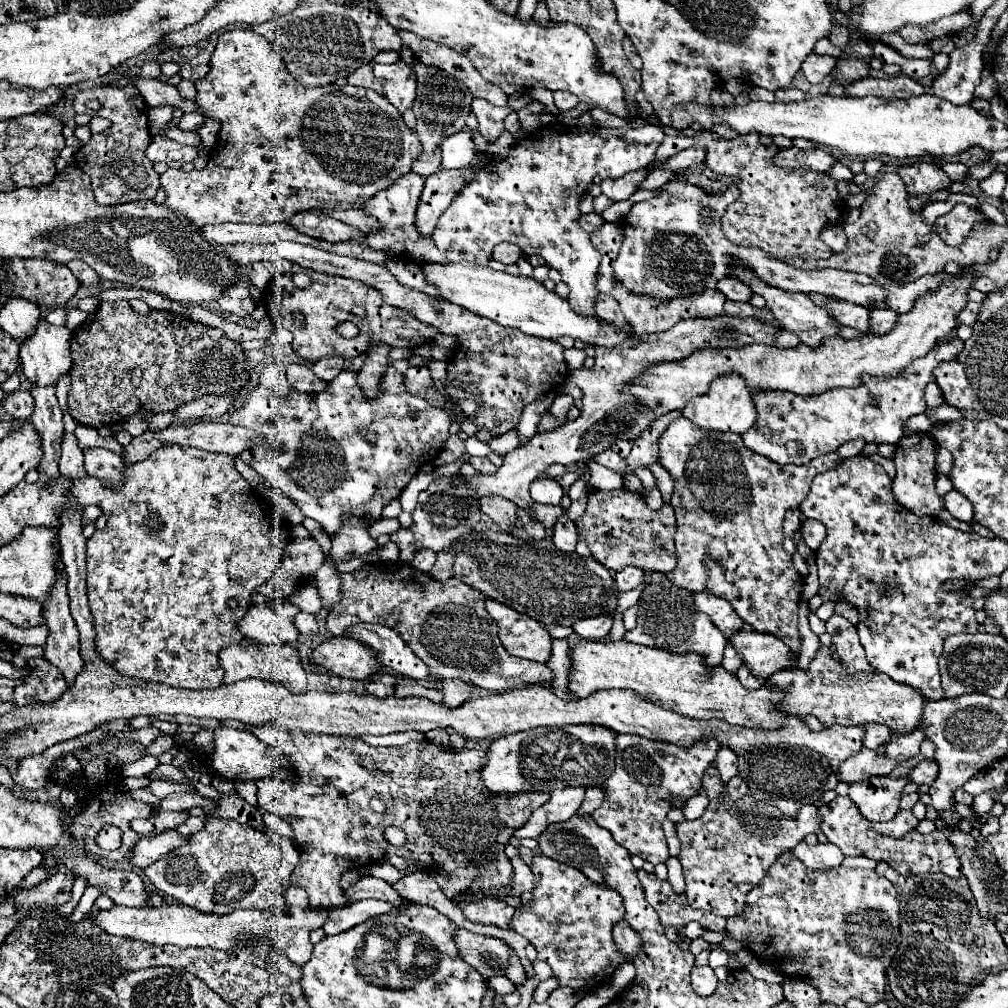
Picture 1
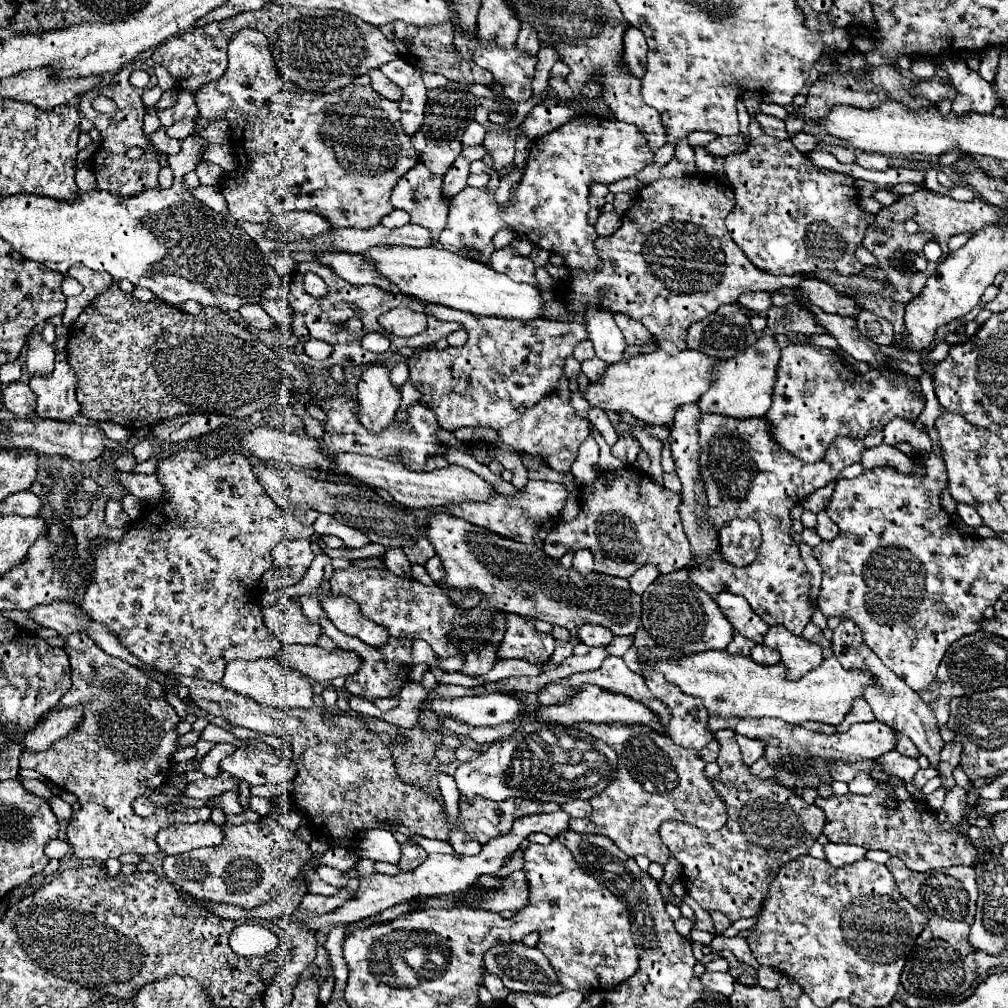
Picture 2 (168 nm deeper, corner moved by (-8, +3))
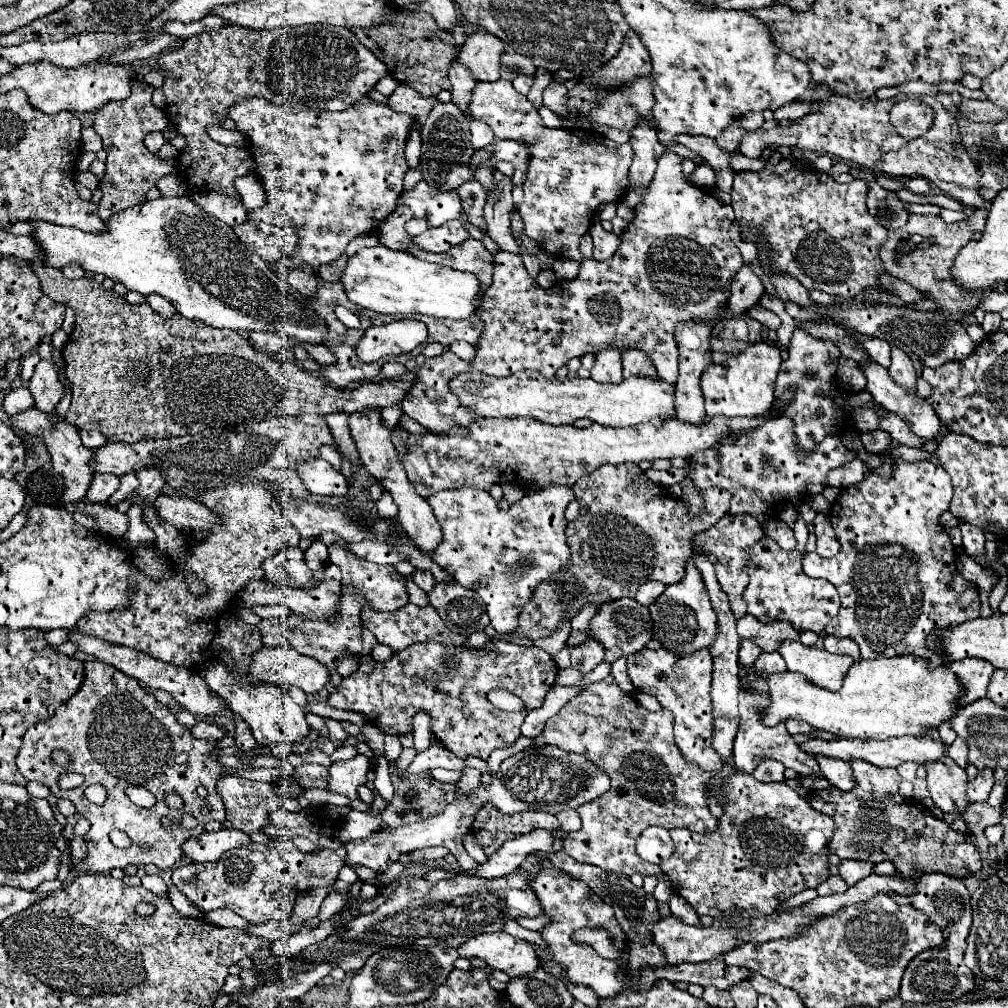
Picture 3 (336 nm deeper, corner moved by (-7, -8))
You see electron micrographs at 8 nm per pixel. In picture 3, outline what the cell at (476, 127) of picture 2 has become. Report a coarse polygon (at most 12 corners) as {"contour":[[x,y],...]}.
{"contour":[[472,121],[472,147],[484,149],[494,139],[492,129]]}

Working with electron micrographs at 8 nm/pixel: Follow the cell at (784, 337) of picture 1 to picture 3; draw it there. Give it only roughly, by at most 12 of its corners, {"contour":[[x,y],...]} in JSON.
{"contour":[[764,341],[700,377],[706,413],[764,415],[780,351]]}

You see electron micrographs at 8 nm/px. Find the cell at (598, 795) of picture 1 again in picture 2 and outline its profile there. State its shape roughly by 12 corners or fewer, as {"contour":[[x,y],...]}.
{"contour":[[573,800],[563,806],[573,818],[585,818],[591,804],[585,800]]}

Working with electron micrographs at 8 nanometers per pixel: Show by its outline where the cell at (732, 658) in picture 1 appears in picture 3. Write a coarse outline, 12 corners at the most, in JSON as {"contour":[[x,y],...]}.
{"contour":[[742,641],[740,665],[752,667],[760,655],[756,643]]}

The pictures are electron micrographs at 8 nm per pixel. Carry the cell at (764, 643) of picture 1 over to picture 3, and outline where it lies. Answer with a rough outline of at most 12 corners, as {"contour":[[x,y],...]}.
{"contour":[[784,641],[778,653],[788,671],[798,671],[828,691],[840,691],[854,665],[832,655]]}

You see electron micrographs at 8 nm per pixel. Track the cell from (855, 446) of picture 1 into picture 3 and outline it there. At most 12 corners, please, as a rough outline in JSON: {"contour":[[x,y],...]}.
{"contour":[[882,429],[862,435],[870,453],[882,453],[892,437]]}

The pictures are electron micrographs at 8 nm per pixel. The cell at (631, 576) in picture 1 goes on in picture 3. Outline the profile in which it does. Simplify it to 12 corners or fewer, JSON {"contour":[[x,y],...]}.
{"contour":[[648,581],[638,589],[640,605],[652,603],[664,593],[664,583]]}

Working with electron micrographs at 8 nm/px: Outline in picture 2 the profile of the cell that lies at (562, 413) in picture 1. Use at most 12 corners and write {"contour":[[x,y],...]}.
{"contour":[[573,356],[565,362],[565,376],[573,382],[581,374],[581,364]]}

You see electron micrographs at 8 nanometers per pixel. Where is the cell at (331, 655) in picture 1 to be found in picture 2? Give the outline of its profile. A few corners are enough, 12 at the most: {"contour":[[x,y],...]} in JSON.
{"contour":[[285,646],[277,656],[317,682],[359,672],[355,652]]}

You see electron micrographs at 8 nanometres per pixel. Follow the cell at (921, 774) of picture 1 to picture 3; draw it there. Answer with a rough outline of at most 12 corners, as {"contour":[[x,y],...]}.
{"contour":[[954,739],[948,757],[962,769],[966,767],[966,743]]}

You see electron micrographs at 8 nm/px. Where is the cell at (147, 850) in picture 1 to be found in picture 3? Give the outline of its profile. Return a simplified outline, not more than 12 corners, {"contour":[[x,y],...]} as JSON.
{"contour":[[230,827],[190,837],[182,849],[192,861],[218,861],[244,847],[250,835]]}

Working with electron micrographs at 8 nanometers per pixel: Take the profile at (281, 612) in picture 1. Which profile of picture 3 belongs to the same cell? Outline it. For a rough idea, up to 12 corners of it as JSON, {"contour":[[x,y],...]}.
{"contour":[[332,543],[342,569],[338,619],[262,619],[266,647],[292,645],[328,667],[370,655],[378,639],[362,609],[408,603],[406,577]]}

